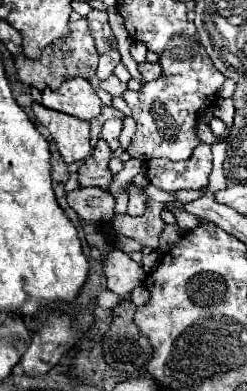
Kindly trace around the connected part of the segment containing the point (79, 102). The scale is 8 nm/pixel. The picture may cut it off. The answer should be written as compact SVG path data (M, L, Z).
M81 77L65 81L59 89L45 89L43 101L47 109L73 115L77 119L93 119L101 111L101 99L97 97L93 85Z

